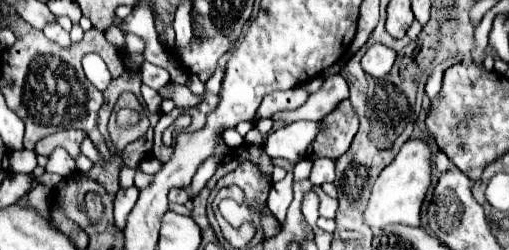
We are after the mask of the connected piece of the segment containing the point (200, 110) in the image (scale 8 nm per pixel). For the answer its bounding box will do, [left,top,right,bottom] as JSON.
[187,95,219,131]

